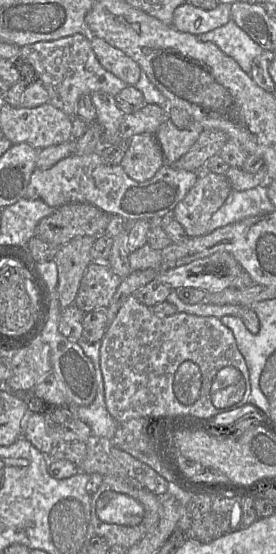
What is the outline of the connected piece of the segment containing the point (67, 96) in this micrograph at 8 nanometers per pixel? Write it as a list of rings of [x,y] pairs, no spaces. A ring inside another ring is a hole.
[[[76,33],[53,41],[40,41],[20,48],[20,59],[30,63],[49,95],[49,103],[71,118],[77,116],[77,102],[80,96],[95,91],[118,94],[127,84],[105,70],[99,63],[90,43],[90,35]]]

